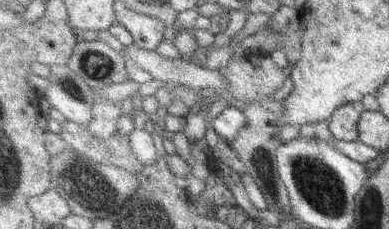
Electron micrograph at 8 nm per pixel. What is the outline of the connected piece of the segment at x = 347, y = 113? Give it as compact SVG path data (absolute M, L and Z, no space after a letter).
M360 101L342 105L330 116L329 131L333 137L342 141L359 139L359 121L363 115L364 105Z

